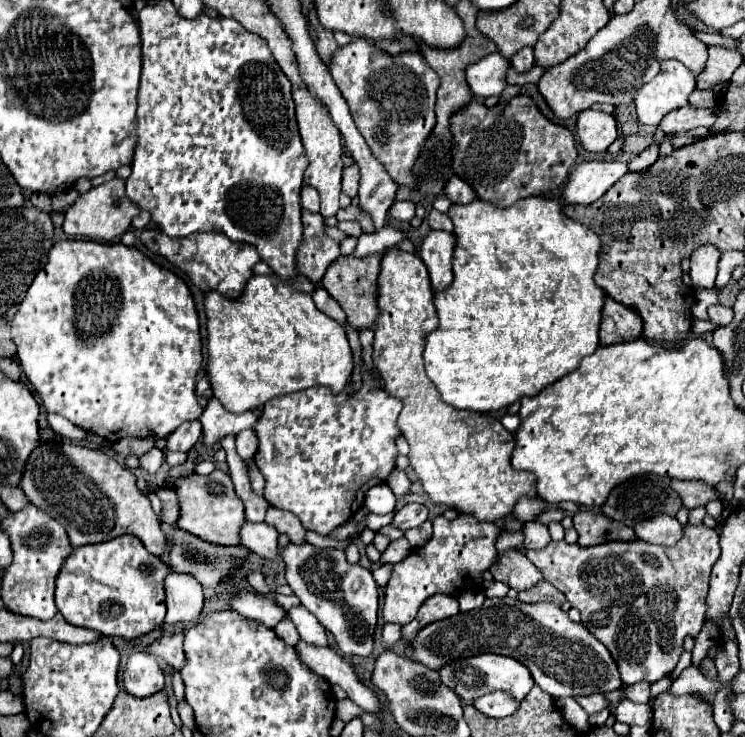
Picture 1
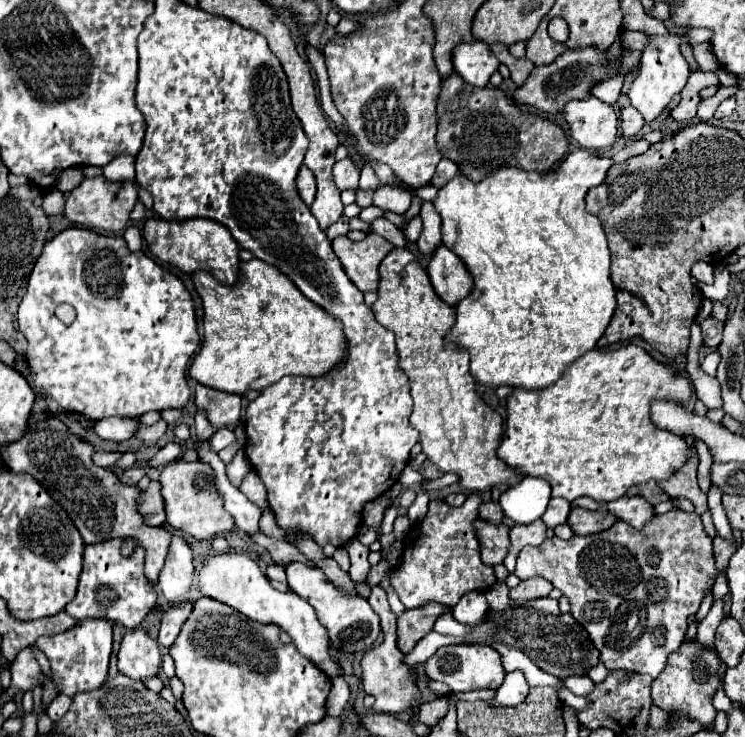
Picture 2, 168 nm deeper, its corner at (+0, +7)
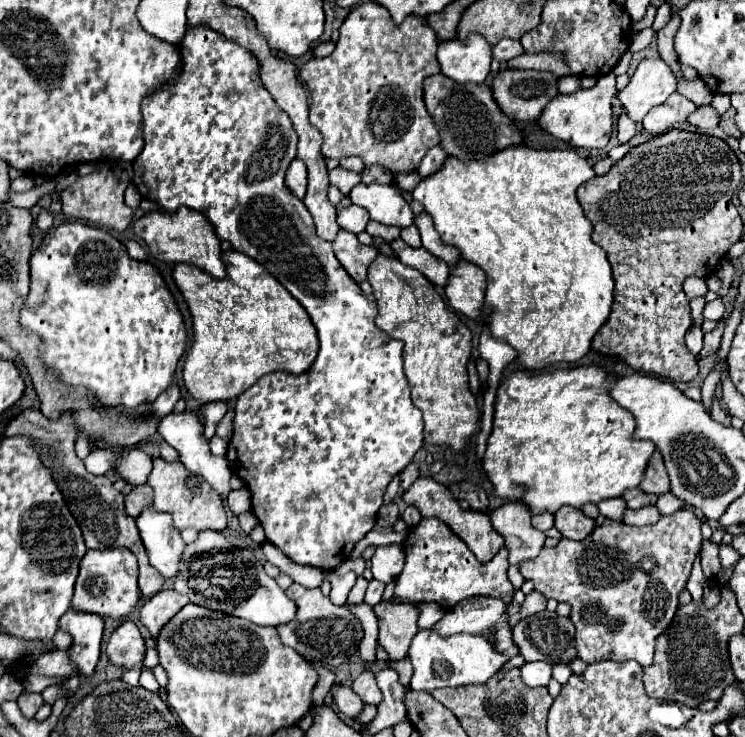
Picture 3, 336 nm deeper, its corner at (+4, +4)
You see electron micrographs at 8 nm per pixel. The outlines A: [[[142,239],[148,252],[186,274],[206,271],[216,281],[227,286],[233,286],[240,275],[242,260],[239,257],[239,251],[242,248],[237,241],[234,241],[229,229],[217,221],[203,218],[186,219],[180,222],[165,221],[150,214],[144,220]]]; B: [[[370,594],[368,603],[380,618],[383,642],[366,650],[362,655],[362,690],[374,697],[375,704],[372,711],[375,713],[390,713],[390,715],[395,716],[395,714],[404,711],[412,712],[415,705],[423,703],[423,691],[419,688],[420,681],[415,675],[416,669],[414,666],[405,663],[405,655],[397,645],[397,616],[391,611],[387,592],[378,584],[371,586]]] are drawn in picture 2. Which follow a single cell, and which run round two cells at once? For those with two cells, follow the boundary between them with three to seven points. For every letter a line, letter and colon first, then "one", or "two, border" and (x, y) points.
A: one
B: one

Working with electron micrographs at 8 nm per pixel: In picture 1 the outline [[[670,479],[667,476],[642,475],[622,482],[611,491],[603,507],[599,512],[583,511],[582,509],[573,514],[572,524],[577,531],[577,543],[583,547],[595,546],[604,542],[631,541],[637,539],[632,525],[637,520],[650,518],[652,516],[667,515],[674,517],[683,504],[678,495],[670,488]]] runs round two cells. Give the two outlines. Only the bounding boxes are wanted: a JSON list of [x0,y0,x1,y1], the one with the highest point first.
[[599,474,683,527],[572,509,637,547]]

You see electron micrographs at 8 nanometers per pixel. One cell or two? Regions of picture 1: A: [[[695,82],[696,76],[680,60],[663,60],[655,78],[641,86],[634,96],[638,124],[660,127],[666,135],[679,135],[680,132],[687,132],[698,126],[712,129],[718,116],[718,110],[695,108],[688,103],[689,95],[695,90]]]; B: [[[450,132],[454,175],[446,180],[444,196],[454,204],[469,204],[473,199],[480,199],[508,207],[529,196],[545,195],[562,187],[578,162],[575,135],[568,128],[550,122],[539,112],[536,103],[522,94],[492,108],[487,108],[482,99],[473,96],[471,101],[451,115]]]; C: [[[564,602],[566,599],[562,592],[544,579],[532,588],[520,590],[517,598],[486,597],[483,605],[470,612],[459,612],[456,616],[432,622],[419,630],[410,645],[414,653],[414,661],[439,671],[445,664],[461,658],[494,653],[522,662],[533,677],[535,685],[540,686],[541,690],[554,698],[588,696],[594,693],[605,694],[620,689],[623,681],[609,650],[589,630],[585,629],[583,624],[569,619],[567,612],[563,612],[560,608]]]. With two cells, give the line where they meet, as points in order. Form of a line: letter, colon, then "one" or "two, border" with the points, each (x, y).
A: two, border (688, 103), (669, 111), (658, 123), (658, 126)
B: two, border (454, 175), (460, 177), (477, 198)
C: two, border (516, 598), (531, 603), (540, 601), (551, 602), (559, 607)

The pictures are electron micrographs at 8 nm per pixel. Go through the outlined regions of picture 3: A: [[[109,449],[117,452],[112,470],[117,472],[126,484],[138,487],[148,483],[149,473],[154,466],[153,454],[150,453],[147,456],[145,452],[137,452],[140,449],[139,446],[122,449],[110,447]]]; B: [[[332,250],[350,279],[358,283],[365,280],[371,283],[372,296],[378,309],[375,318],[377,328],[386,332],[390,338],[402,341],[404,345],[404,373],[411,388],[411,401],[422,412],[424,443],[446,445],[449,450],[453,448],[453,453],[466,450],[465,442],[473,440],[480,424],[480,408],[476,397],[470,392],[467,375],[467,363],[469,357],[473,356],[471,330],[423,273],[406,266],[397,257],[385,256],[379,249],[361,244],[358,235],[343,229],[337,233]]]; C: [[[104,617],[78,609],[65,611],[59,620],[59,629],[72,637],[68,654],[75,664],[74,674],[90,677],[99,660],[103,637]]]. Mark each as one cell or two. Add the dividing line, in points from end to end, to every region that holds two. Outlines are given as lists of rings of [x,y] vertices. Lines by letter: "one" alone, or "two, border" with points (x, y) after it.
A: one
B: two, border (380, 253), (368, 266), (367, 279)
C: one

